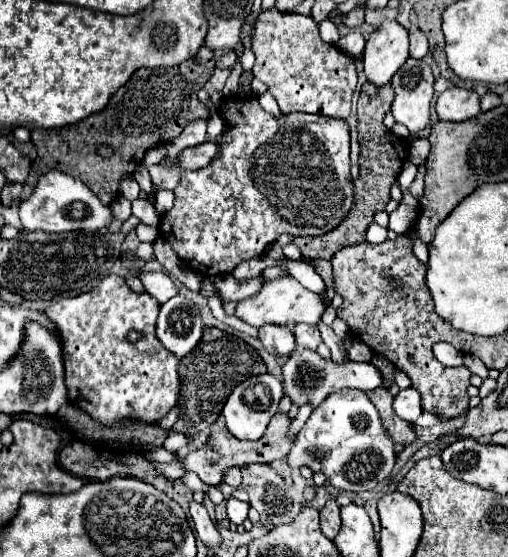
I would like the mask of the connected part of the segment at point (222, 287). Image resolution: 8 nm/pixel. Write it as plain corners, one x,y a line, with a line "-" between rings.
217,275
211,278
216,289
221,295
223,305
229,301
241,301
249,295
255,295
261,289
263,279
253,279
253,281
237,281
233,275

